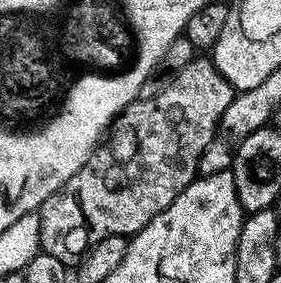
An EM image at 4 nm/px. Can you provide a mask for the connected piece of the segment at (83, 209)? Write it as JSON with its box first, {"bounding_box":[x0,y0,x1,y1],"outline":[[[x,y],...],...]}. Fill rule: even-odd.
{"bounding_box":[39,57,236,265],"outline":[[[197,57],[189,61],[185,69],[170,76],[155,99],[130,103],[119,112],[85,165],[81,165],[81,169],[73,173],[73,177],[69,177],[69,181],[53,192],[39,208],[39,246],[42,254],[75,265],[90,247],[97,245],[97,241],[114,235],[130,237],[145,229],[145,225],[149,225],[157,213],[169,209],[169,205],[173,205],[173,201],[177,201],[180,193],[199,175],[199,158],[213,141],[221,117],[235,100],[236,94],[235,88],[225,81],[225,77],[221,77],[210,58]]]}

